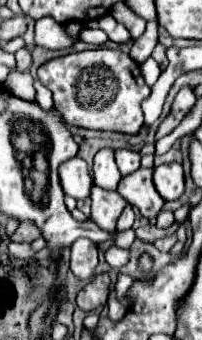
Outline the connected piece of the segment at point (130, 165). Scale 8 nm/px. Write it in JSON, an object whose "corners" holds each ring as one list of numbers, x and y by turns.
{"corners":[[118,149,116,151,116,163,122,175,130,175,140,167,140,153,132,149]]}

